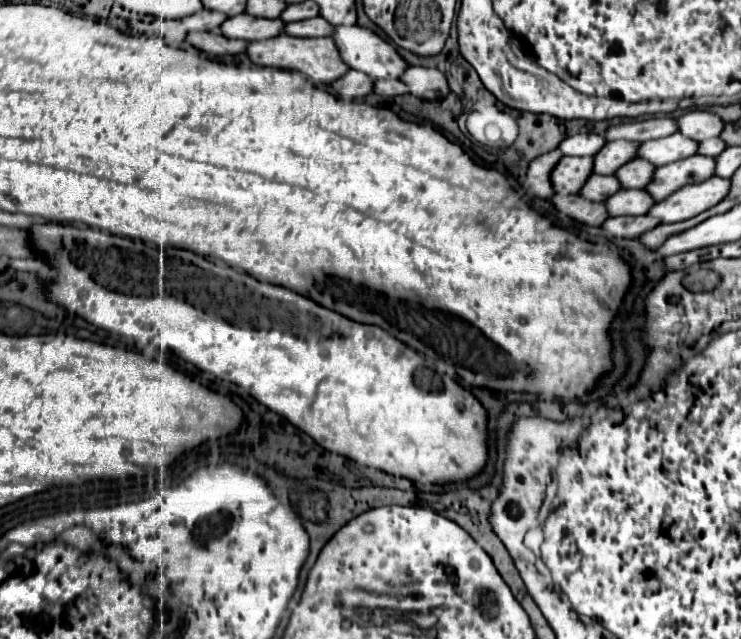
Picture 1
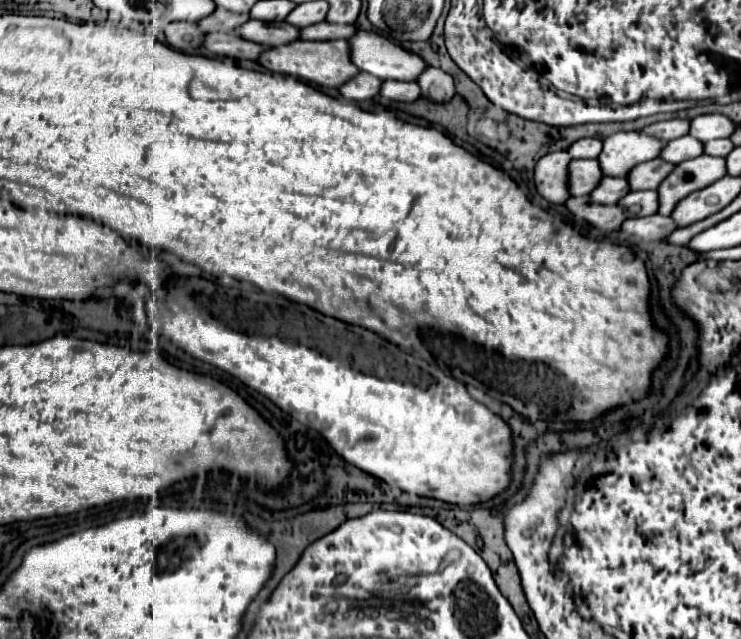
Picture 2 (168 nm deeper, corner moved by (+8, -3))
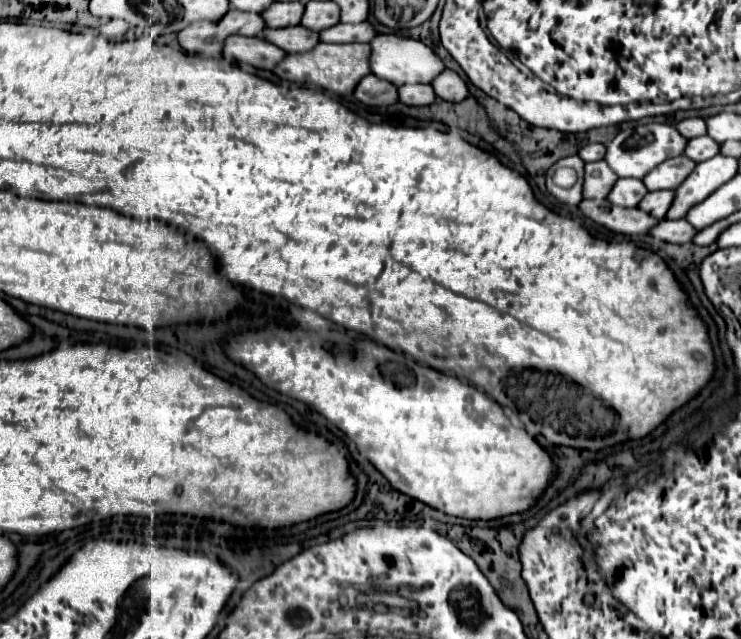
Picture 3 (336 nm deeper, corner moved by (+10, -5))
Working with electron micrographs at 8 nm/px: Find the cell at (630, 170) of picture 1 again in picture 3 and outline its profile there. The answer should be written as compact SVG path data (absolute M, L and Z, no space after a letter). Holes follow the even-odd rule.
M680 155L680 157L672 157L664 163L660 163L652 173L648 173L648 177L644 177L644 185L648 191L660 191L660 189L676 189L686 177L688 173L694 169L694 161L690 161L688 157Z

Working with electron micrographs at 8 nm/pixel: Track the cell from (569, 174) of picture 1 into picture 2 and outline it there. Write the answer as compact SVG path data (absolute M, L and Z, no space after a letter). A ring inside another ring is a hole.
M574 159L570 163L570 195L590 195L602 177L598 159Z

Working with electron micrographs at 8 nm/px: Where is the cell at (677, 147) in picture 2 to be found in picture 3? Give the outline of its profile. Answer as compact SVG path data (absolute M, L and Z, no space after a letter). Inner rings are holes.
M702 135L702 137L694 137L688 141L684 155L688 155L688 159L700 163L700 161L714 157L718 151L720 151L720 145L716 141L712 141L708 135Z

